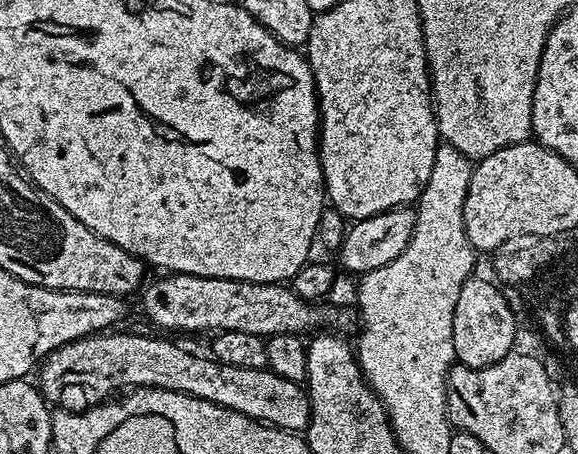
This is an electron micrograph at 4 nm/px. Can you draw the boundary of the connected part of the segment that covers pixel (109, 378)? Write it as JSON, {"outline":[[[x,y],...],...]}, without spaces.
{"outline":[[[120,331],[83,337],[48,354],[39,370],[38,380],[38,388],[44,394],[45,401],[61,401],[65,410],[79,413],[129,387],[169,389],[218,403],[232,413],[246,415],[250,421],[262,421],[276,429],[285,429],[287,433],[303,434],[307,430],[312,408],[301,382],[282,379],[282,375],[274,375],[269,369],[230,367],[208,355],[195,357],[190,350],[172,341],[163,341],[160,337],[116,332]]]}

